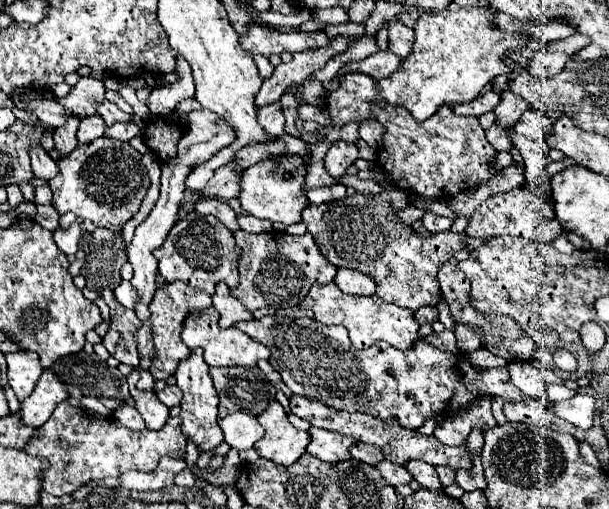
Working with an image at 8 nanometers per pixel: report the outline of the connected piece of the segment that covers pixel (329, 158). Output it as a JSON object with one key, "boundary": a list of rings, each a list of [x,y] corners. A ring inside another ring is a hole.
{"boundary":[[[335,141],[331,143],[327,155],[325,155],[325,169],[331,177],[341,177],[345,175],[345,169],[353,165],[359,159],[359,149],[355,143],[347,141]]]}

